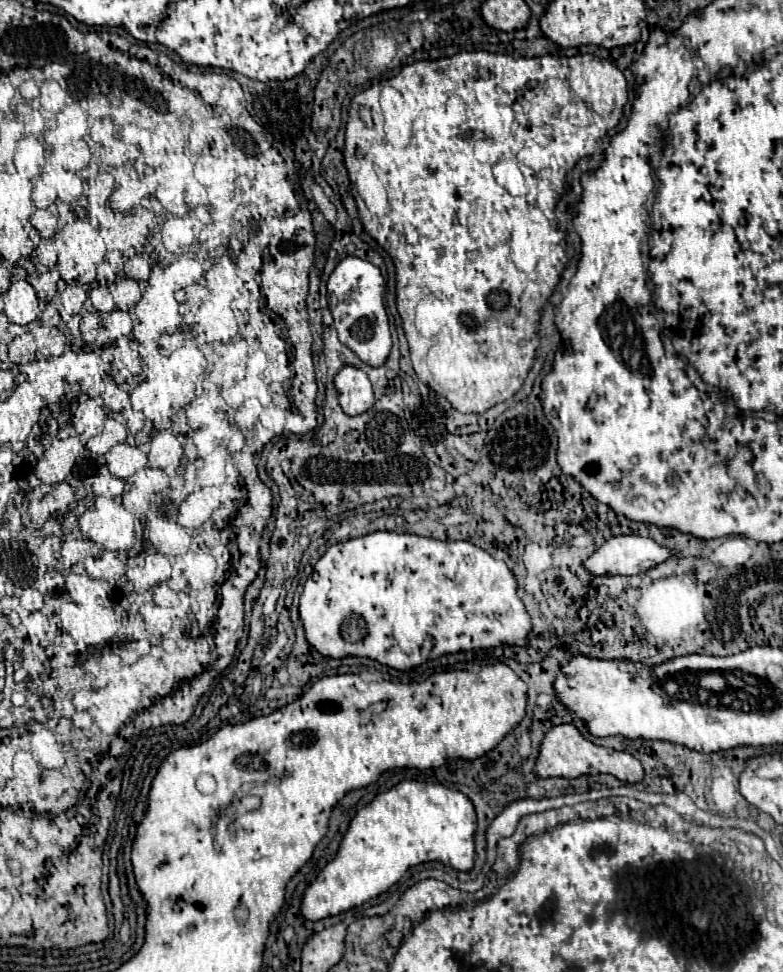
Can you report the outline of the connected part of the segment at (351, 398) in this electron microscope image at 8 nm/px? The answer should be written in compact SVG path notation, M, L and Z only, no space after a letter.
M343 367L335 377L335 387L339 391L339 403L347 415L367 413L375 403L371 381L357 367Z

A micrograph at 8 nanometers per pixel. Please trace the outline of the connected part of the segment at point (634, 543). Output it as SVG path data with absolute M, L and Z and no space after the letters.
M621 535L611 537L585 561L593 575L639 575L667 561L677 551L659 545L649 537Z

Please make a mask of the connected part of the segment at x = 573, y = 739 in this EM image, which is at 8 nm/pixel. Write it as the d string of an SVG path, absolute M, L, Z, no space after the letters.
M557 725L545 735L537 763L535 763L535 773L539 777L567 777L567 779L575 779L581 775L593 775L593 773L609 773L625 783L639 783L643 781L643 775L645 775L641 761L635 759L631 753L599 747L591 743L589 739L585 739L577 731L575 725Z

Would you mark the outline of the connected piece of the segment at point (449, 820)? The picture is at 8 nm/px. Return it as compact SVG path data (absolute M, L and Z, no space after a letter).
M403 781L379 793L349 823L337 857L325 865L317 879L305 889L301 913L319 921L385 893L409 867L439 861L455 871L471 871L475 859L475 807L461 791L439 783Z

